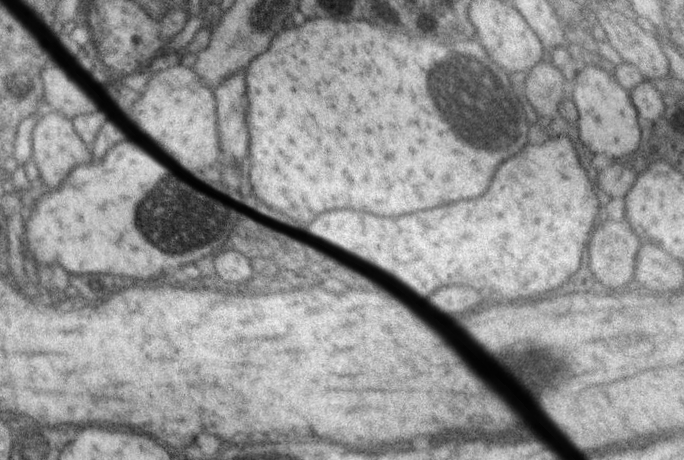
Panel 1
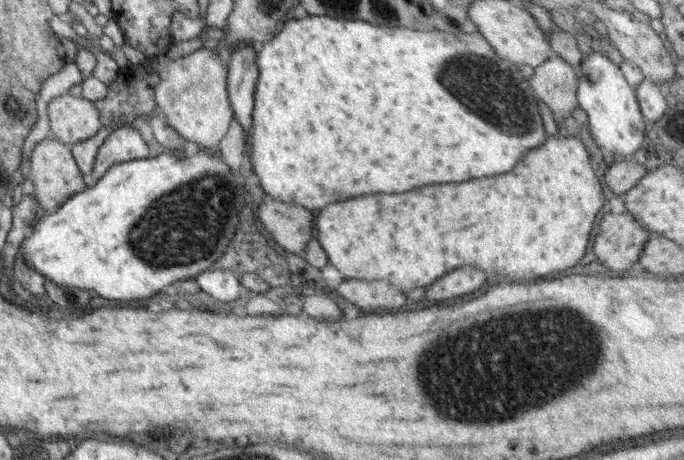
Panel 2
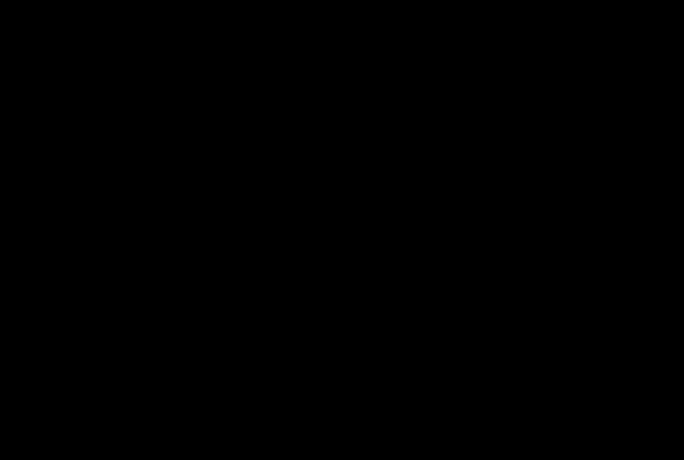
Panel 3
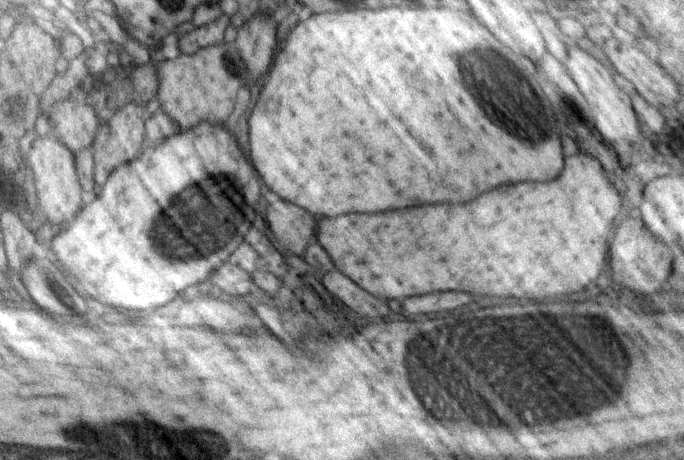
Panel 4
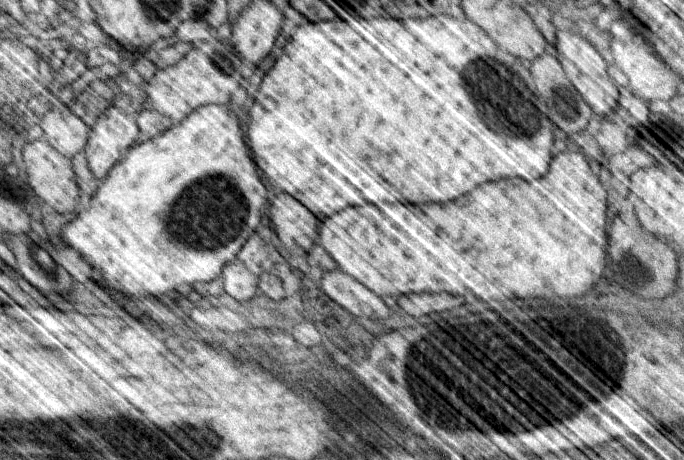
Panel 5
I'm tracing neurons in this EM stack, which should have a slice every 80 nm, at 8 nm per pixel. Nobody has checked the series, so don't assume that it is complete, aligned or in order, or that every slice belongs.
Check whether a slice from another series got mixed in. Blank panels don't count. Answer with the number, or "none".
none

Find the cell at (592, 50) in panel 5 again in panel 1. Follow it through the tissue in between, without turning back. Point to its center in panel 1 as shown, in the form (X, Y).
(608, 122)

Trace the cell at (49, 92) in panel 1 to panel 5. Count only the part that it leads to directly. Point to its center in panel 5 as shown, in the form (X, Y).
(67, 134)

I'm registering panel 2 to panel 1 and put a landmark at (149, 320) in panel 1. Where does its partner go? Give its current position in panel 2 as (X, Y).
(135, 331)

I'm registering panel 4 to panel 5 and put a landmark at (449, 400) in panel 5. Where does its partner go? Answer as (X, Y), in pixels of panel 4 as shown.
(449, 394)

